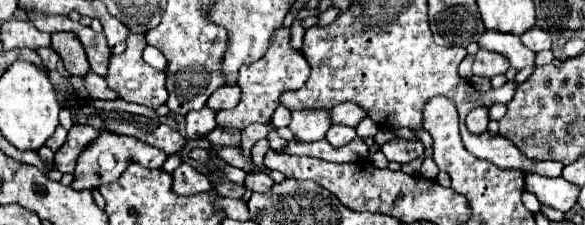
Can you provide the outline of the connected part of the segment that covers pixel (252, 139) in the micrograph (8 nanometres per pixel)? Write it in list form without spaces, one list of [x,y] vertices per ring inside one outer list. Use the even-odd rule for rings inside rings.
[[[253,123],[249,125],[247,128],[241,131],[241,148],[243,150],[244,155],[247,158],[251,157],[251,149],[253,145],[267,137],[268,133],[271,130],[276,129],[272,124],[265,125],[259,123]]]

